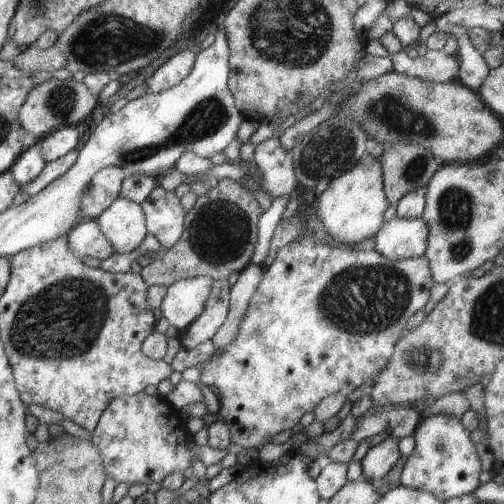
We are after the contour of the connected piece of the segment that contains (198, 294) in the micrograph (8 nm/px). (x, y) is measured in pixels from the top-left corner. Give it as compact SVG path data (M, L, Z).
M209 276L180 279L167 287L160 309L179 332L186 330L204 310L214 279Z

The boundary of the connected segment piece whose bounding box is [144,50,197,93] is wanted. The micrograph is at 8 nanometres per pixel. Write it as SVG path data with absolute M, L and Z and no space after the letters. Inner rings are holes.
M179 50L144 82L147 93L159 93L180 84L190 74L196 57L192 51Z

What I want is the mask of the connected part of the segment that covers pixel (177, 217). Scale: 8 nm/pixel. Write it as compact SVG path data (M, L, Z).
M158 184L149 192L146 200L139 205L145 214L147 232L155 236L164 248L172 248L180 240L182 232L184 232L186 214L182 201L175 191L167 191Z

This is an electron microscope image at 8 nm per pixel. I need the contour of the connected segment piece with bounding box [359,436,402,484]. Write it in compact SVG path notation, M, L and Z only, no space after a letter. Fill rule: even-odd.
M388 436L379 445L369 448L359 462L362 467L362 475L373 484L376 481L381 481L402 456L398 451L399 442L398 438Z

